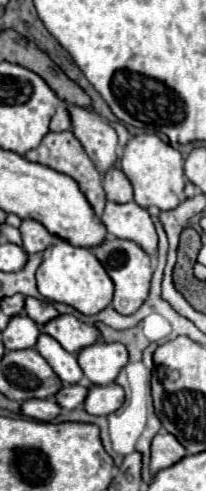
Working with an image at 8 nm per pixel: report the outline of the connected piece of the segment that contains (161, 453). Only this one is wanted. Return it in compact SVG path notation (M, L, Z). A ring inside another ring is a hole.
M159 431L151 443L151 461L149 461L151 473L157 473L159 469L173 465L175 461L179 461L185 455L187 455L187 451L169 431Z

